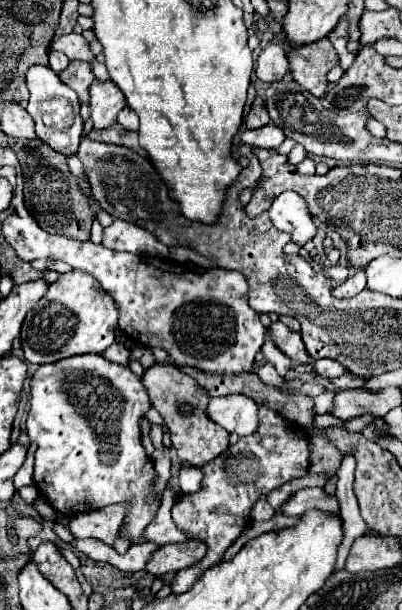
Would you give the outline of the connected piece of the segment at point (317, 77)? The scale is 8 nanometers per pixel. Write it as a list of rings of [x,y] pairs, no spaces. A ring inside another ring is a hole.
[[[323,38],[301,48],[289,48],[287,42],[283,42],[283,46],[287,50],[293,80],[313,96],[321,98],[327,88],[327,72],[339,64],[333,44]]]

